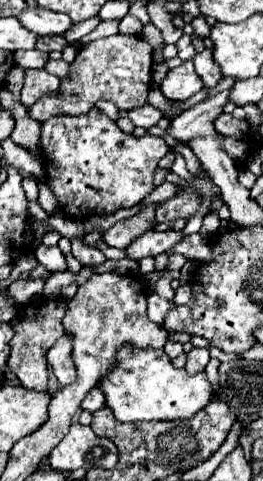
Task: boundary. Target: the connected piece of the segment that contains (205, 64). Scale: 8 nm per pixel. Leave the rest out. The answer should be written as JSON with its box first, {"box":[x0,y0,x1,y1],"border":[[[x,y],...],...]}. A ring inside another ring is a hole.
{"box":[193,50,223,88],"border":[[[211,50],[199,52],[199,54],[195,54],[193,62],[195,62],[195,70],[197,70],[197,74],[201,76],[203,84],[205,84],[207,88],[215,88],[217,82],[219,82],[223,76],[221,76],[221,68],[217,68],[217,64],[215,64],[215,60],[213,60],[213,52],[211,52]]]}

